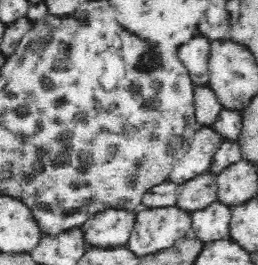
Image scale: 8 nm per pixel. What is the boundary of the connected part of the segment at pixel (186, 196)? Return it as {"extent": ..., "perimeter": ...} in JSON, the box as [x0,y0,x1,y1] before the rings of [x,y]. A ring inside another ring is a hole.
{"extent":[176,171,217,211],"perimeter":[[[207,171],[178,186],[176,205],[183,211],[199,211],[217,201],[215,193],[217,193],[215,176]]]}

